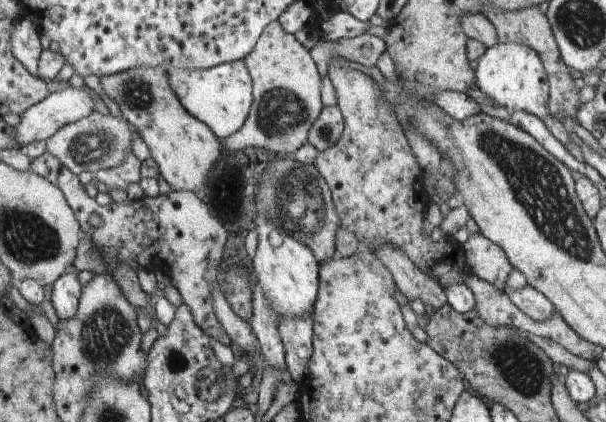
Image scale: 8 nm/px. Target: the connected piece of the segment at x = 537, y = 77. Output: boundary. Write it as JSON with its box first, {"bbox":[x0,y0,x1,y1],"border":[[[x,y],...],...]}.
{"bbox":[475,42,570,144],"border":[[[507,42],[498,43],[486,49],[478,59],[475,71],[475,88],[486,95],[496,106],[502,106],[509,112],[524,111],[538,116],[546,128],[563,144],[570,144],[570,134],[562,122],[558,122],[548,112],[549,84],[541,58],[526,44]]]}

